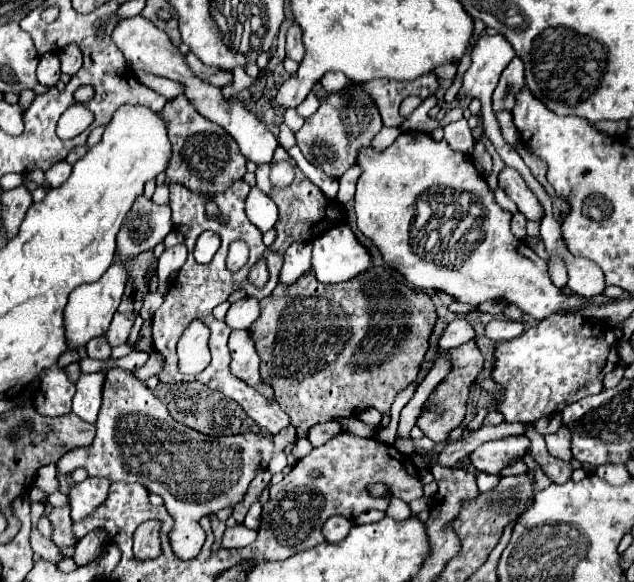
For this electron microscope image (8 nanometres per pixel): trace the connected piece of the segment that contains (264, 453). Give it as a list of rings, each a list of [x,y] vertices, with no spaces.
[[[114,368],[106,374],[104,392],[102,392],[102,408],[96,420],[96,438],[90,446],[74,448],[66,452],[58,462],[56,470],[58,474],[66,476],[72,474],[76,468],[84,468],[90,476],[124,480],[124,482],[138,482],[148,488],[148,492],[154,492],[164,498],[164,506],[168,514],[174,520],[174,526],[168,534],[170,546],[174,556],[180,560],[192,560],[202,550],[202,538],[198,536],[198,520],[206,516],[208,512],[218,512],[226,506],[236,506],[242,502],[248,484],[254,480],[256,474],[264,472],[268,468],[270,458],[276,452],[282,452],[288,444],[296,440],[294,426],[286,426],[276,436],[258,436],[254,432],[236,434],[236,436],[222,436],[222,438],[206,438],[204,434],[198,434],[196,430],[190,430],[188,426],[182,426],[170,418],[166,406],[146,388],[144,382],[134,378],[128,370]]]

